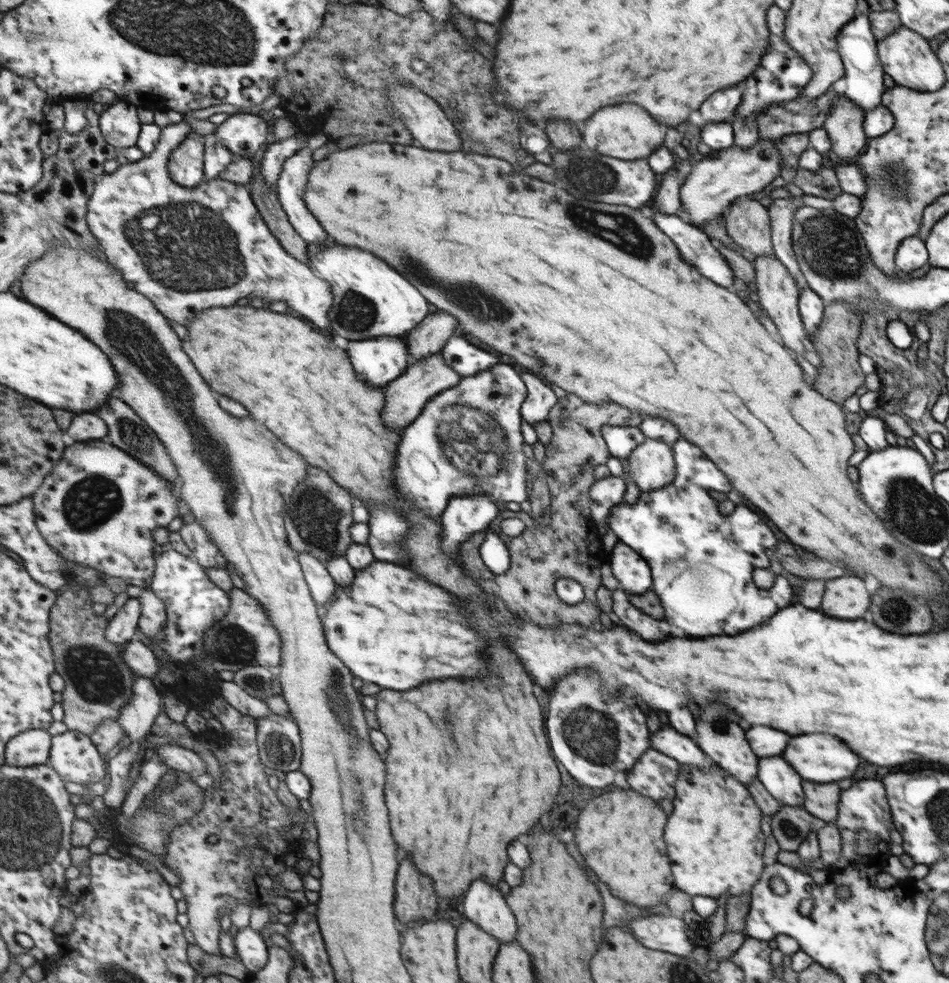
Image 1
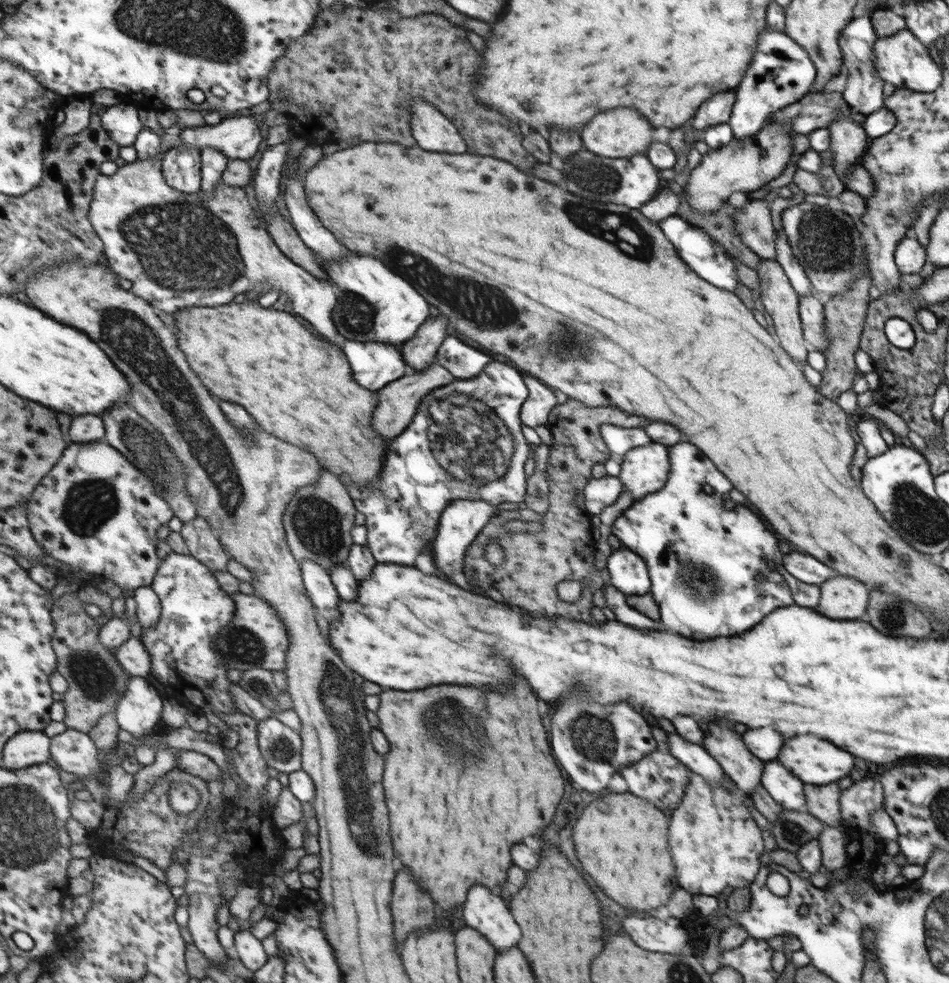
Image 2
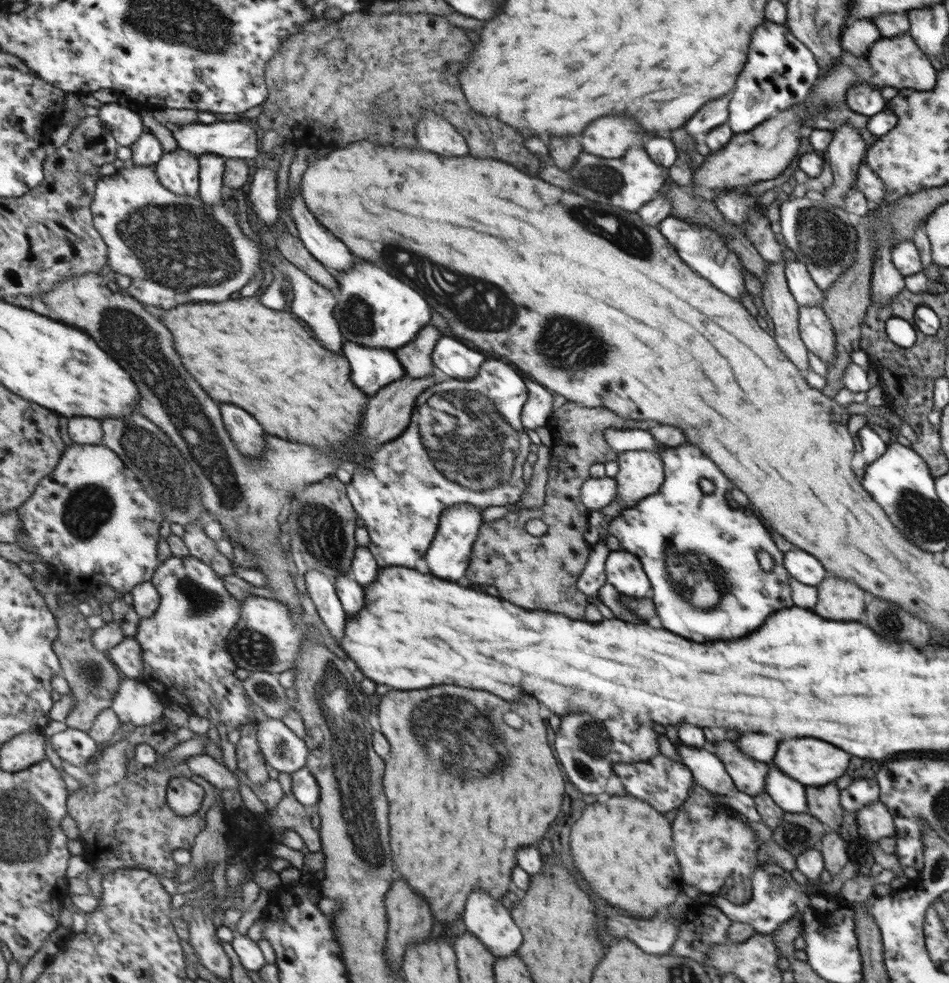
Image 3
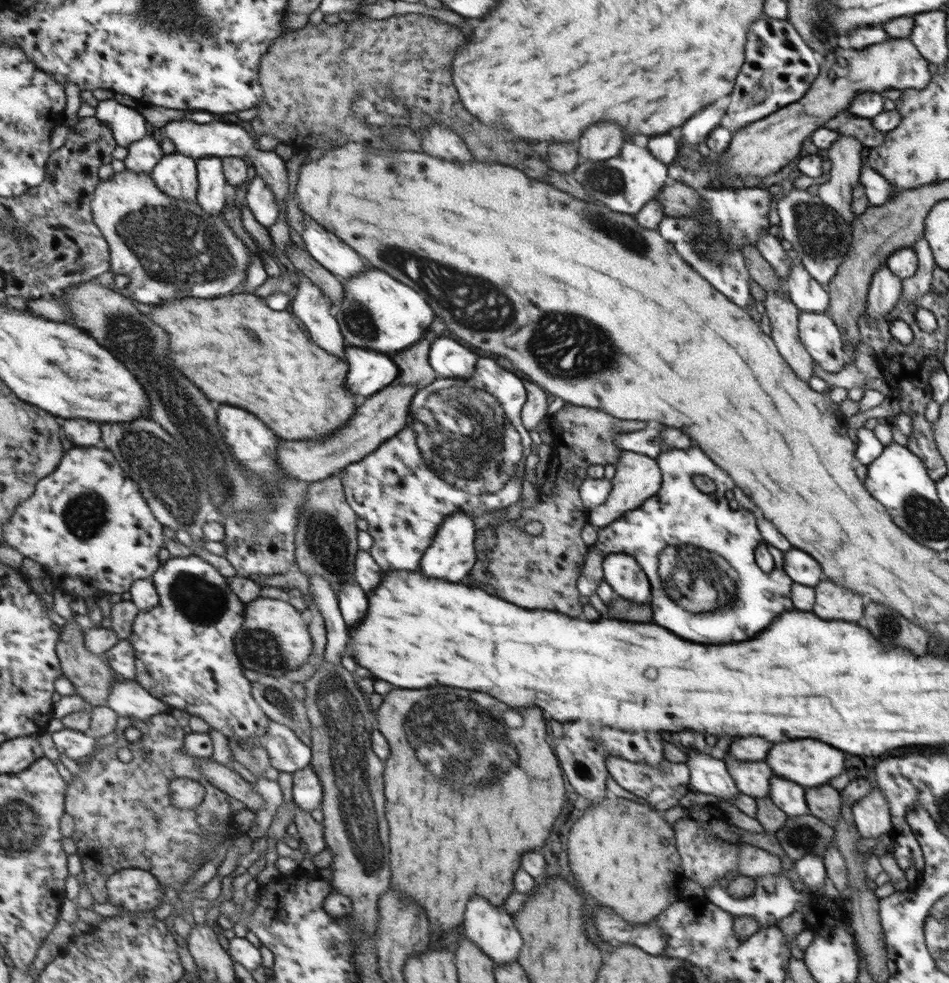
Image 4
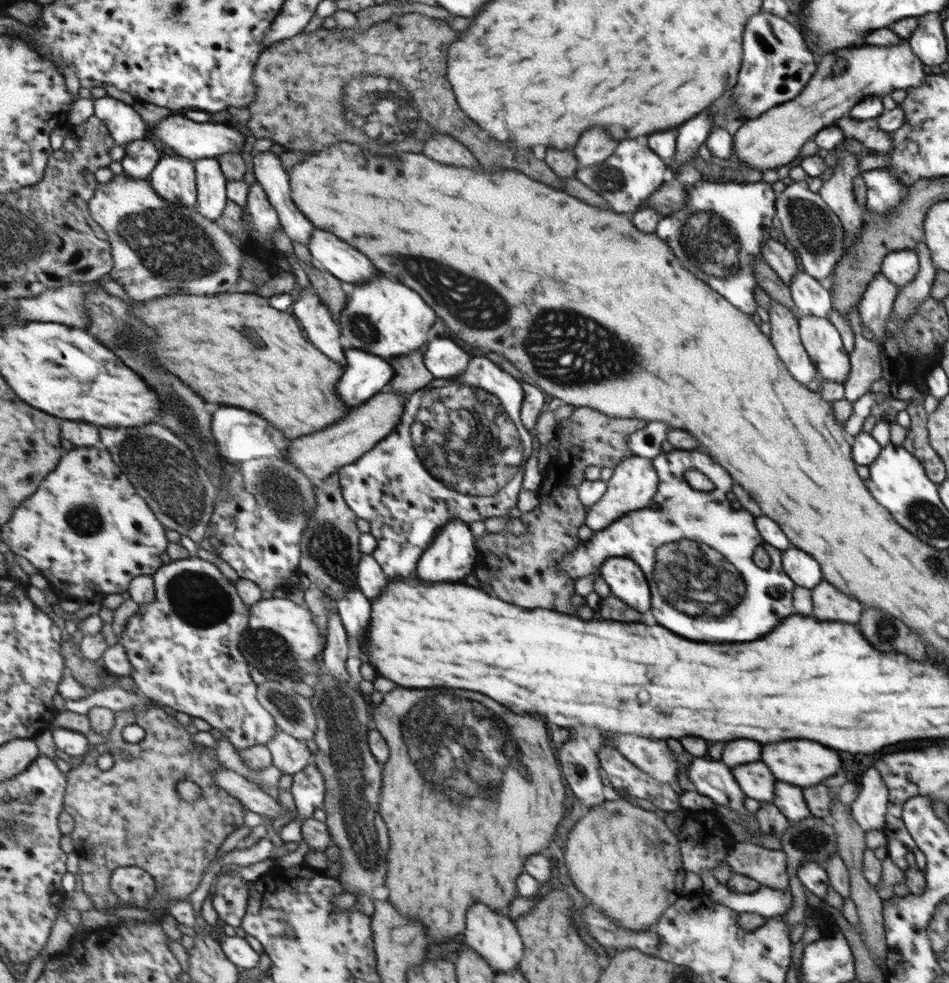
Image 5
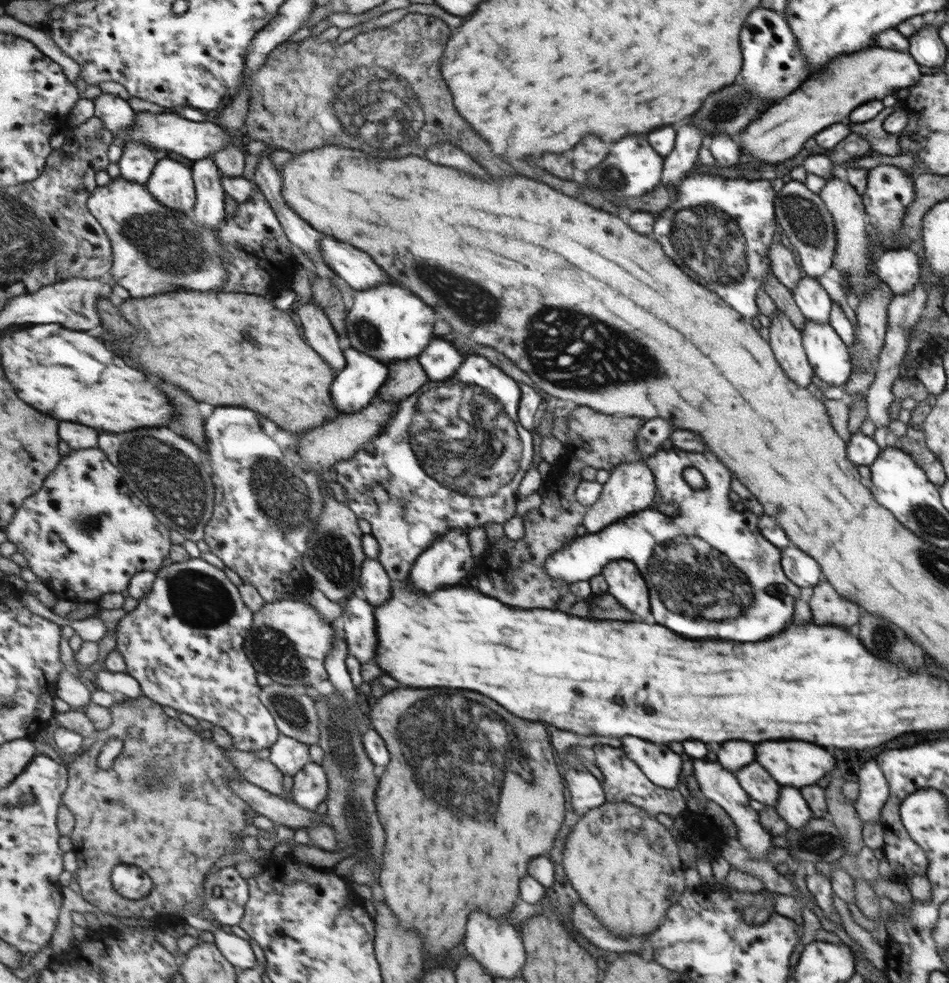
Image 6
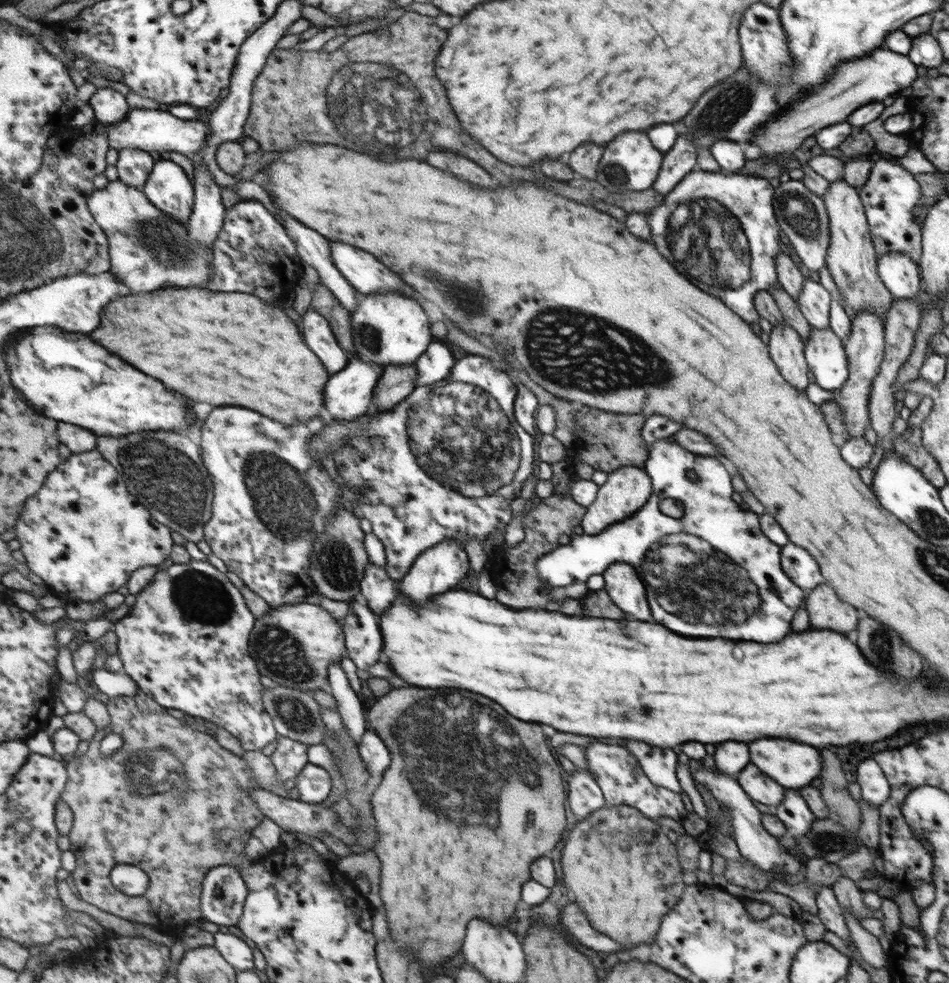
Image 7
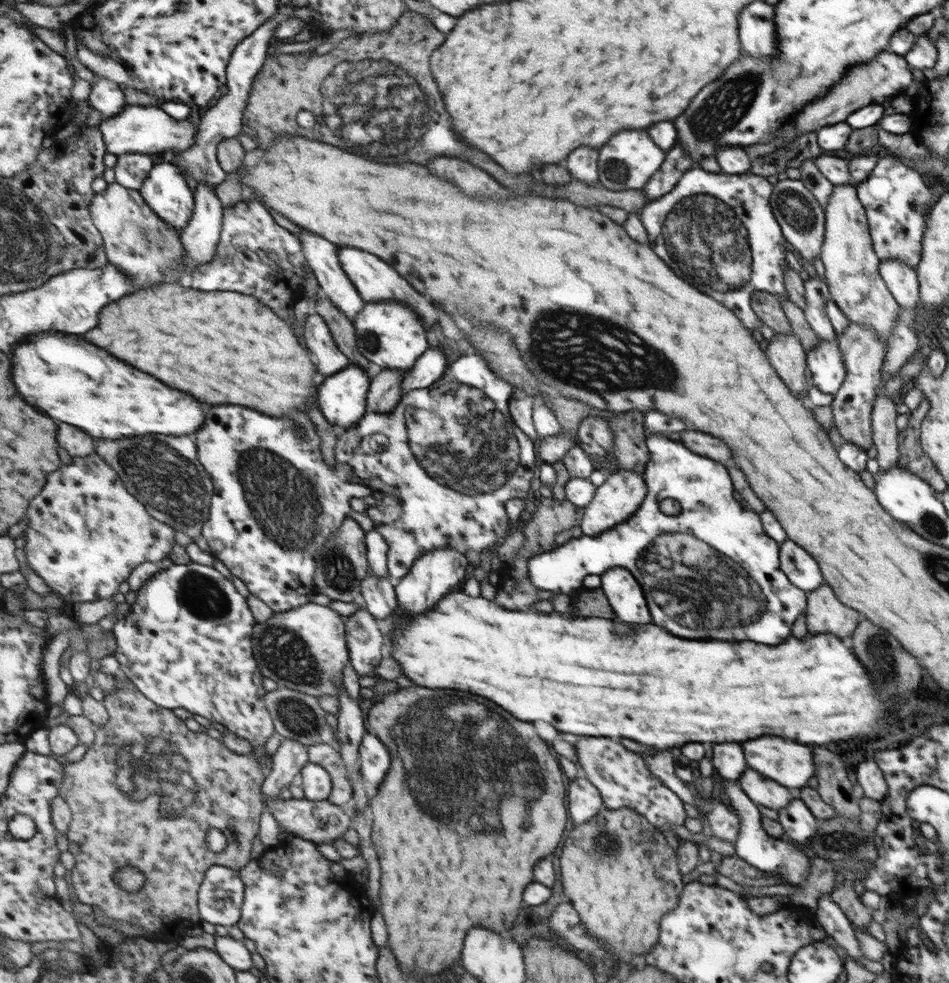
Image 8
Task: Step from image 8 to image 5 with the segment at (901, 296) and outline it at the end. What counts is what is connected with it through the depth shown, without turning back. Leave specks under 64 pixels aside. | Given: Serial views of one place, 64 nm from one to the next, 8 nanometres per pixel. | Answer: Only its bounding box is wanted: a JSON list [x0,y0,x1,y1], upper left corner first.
[882,248,919,290]

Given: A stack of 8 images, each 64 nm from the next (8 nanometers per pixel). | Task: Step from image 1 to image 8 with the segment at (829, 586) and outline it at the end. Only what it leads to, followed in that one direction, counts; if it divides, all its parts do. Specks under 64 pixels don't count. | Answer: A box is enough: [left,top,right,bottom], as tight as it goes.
[805,586,860,638]

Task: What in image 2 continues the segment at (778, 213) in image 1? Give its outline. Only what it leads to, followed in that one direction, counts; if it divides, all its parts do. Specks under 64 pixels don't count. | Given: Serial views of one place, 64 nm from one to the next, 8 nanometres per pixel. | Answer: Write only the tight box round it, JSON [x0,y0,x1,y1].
[778,224,816,298]

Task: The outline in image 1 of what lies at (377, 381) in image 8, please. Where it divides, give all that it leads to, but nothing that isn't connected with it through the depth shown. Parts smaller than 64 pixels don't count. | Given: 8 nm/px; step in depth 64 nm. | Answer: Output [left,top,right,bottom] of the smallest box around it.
[406,310,459,362]

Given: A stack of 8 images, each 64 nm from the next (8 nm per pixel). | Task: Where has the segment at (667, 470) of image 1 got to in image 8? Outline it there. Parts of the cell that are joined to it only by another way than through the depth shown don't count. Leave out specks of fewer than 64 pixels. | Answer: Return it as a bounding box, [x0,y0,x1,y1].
[580,469,648,536]

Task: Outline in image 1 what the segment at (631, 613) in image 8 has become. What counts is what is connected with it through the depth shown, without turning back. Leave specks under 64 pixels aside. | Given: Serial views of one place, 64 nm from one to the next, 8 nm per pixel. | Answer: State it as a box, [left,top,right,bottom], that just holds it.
[609,541,653,594]

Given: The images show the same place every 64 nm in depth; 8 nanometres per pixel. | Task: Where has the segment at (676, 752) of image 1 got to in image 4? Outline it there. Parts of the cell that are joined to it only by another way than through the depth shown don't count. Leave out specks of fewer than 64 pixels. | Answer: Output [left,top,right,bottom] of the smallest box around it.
[685,750,741,800]

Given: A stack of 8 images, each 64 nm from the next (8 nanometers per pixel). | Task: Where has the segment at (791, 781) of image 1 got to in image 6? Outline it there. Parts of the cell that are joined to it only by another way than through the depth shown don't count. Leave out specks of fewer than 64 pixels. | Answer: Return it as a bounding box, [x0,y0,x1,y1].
[774,786,814,829]

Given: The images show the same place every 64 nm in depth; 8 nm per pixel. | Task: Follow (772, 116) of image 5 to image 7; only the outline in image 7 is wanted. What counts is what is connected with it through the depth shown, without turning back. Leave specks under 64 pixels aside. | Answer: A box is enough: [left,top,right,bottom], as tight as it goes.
[750,50,918,161]

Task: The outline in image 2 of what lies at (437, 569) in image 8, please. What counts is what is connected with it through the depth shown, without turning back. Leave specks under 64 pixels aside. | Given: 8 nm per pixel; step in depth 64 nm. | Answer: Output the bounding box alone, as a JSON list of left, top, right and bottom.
[436,499,495,576]

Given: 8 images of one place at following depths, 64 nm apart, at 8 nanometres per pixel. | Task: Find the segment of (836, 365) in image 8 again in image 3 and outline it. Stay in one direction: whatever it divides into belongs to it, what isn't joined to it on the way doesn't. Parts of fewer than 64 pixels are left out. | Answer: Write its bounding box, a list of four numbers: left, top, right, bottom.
[800,306,836,365]

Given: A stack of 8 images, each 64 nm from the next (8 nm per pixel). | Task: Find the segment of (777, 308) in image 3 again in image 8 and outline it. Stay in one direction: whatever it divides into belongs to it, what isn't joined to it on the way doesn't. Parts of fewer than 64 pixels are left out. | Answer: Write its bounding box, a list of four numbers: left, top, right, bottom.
[767,333,806,393]

